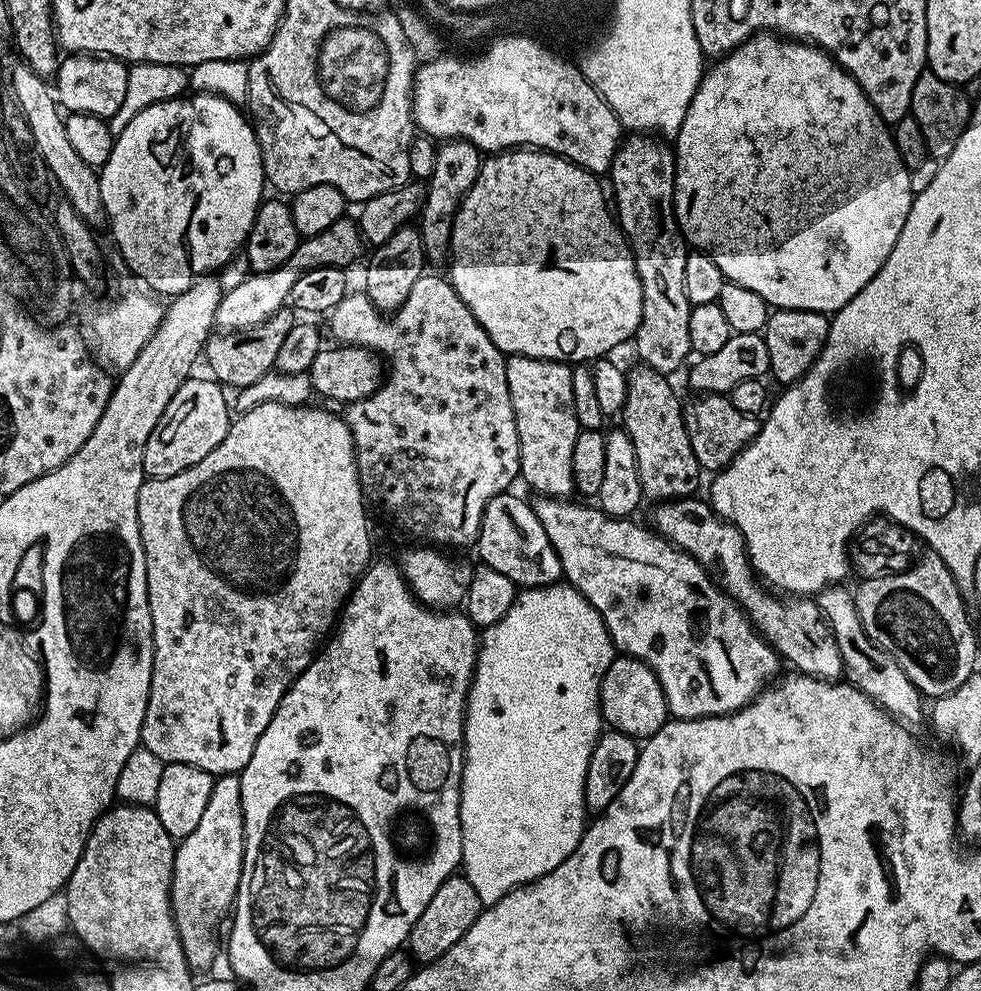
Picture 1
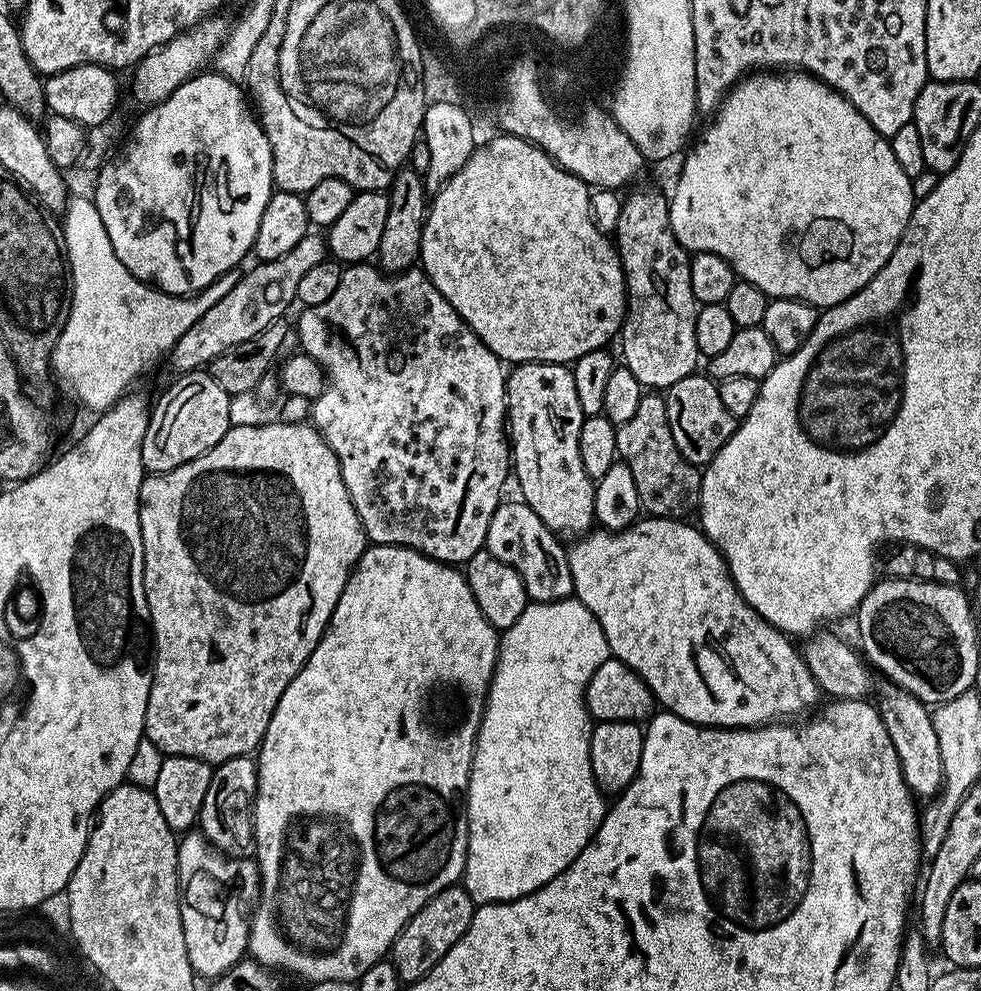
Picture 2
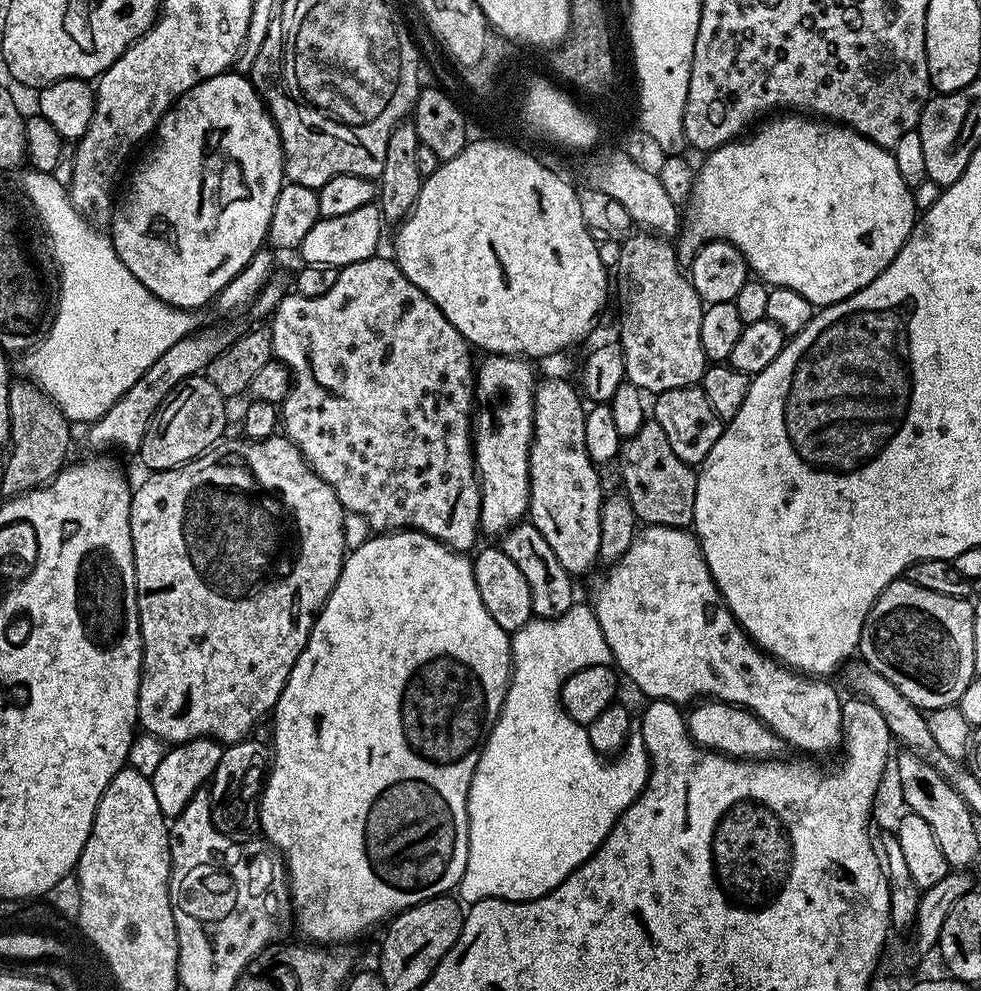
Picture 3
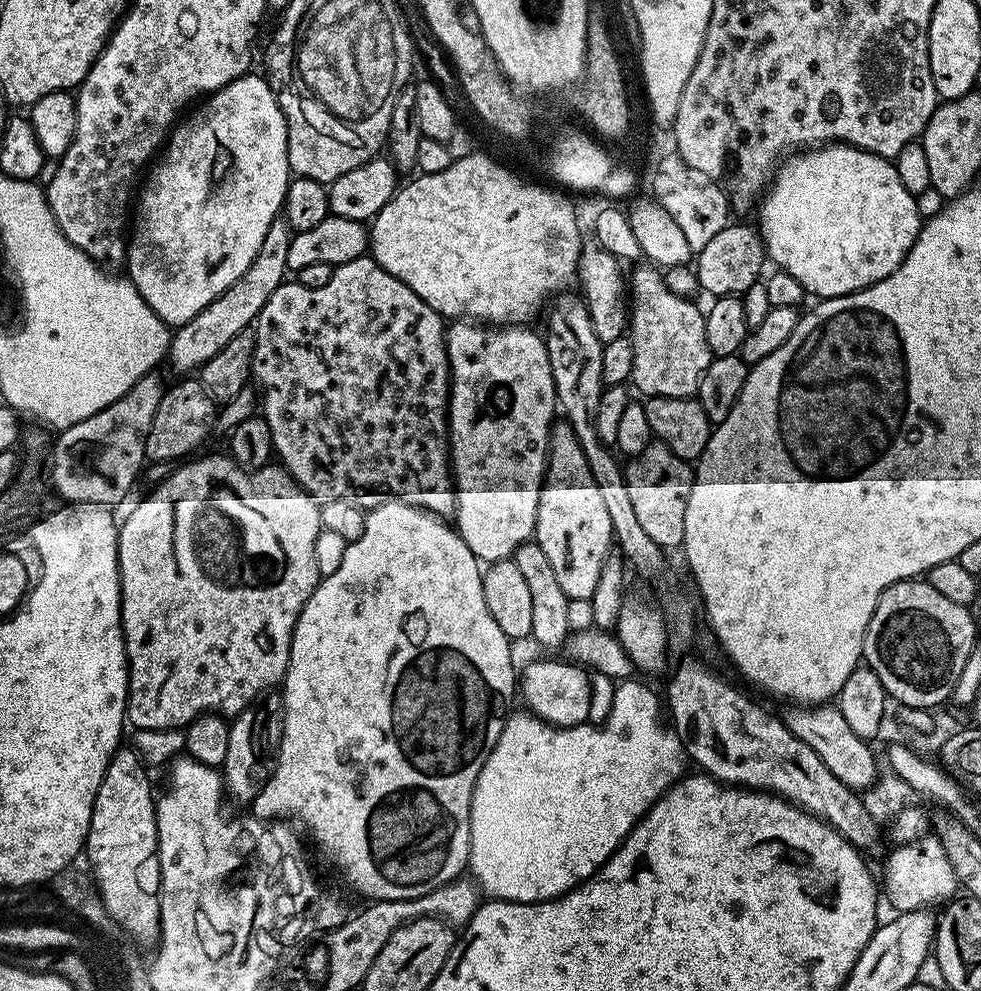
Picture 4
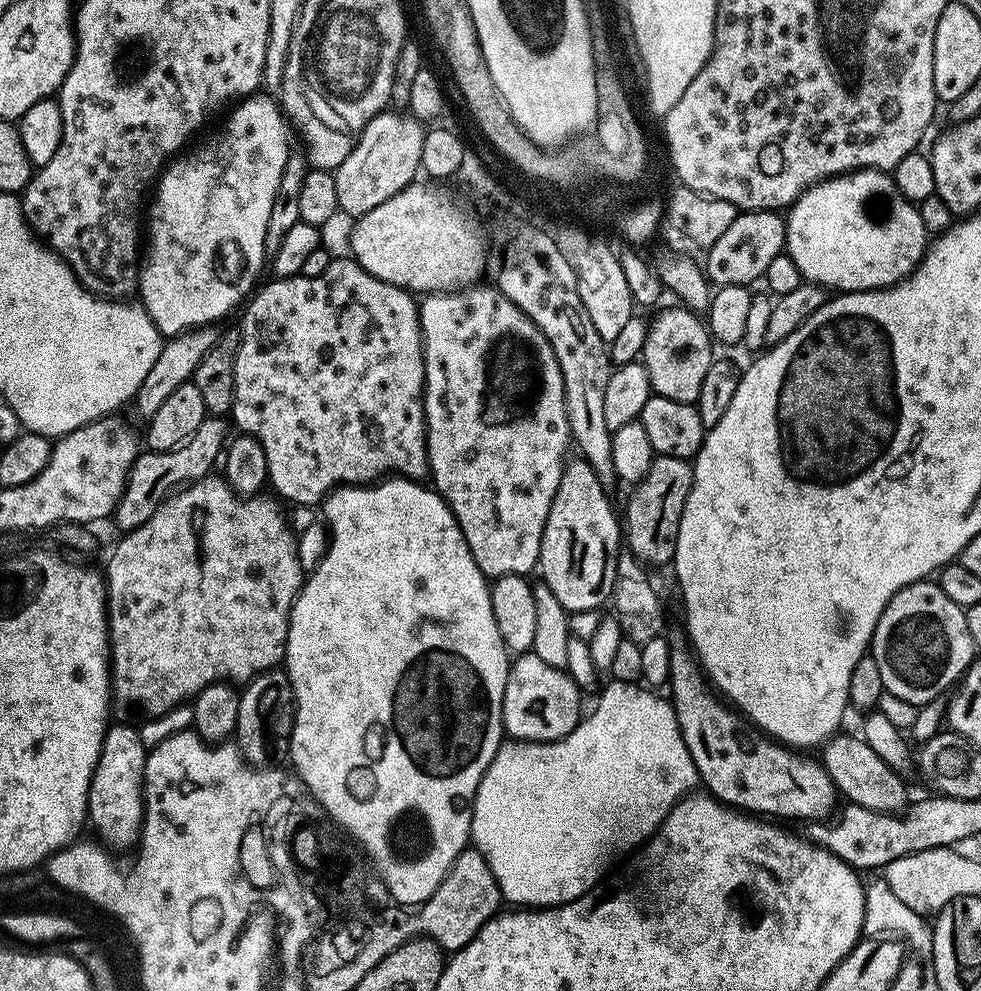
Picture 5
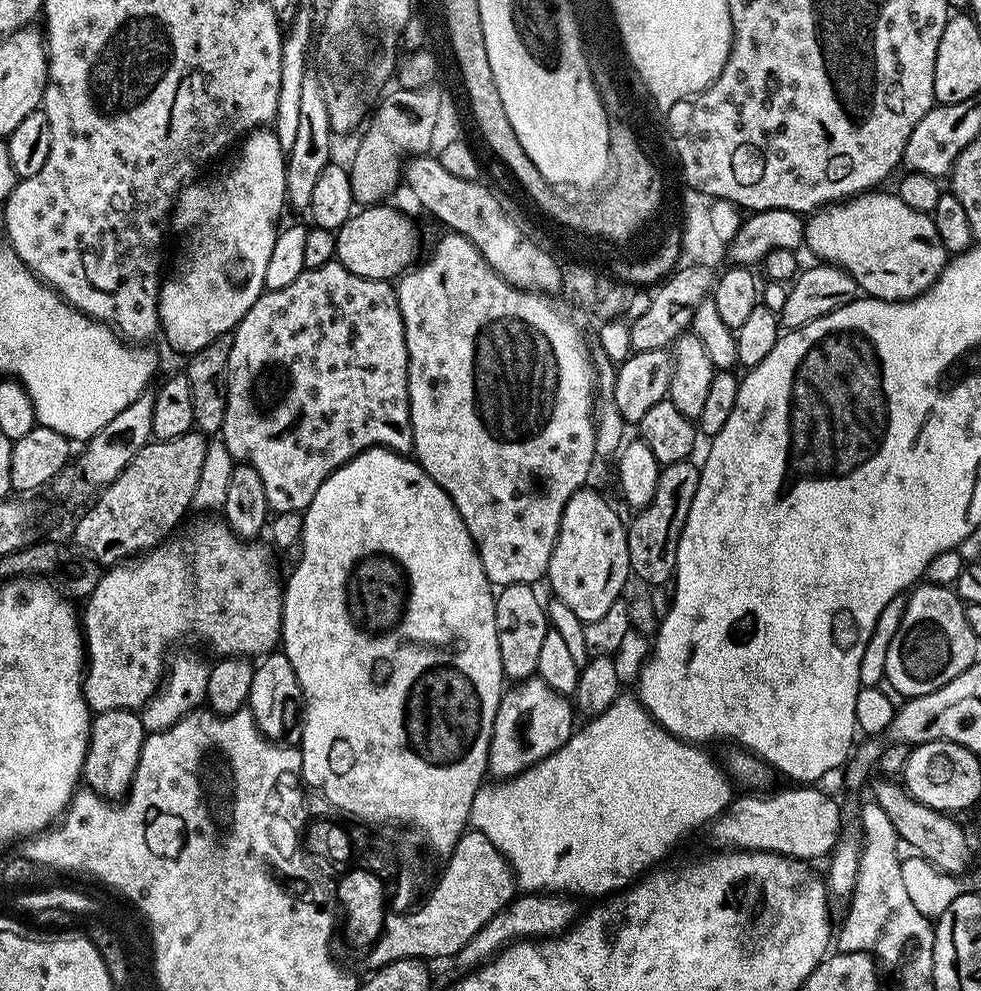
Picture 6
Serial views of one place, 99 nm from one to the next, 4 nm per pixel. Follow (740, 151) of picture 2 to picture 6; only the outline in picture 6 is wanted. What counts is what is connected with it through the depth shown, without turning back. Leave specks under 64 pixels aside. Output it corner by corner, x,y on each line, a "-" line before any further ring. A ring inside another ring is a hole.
869,190
843,202
827,205
809,215
804,225
804,244
816,255
815,259
829,264
839,264
852,275
857,289
873,300
912,300
942,274
948,265
950,253
944,249
938,226
931,215
910,210
902,198
891,191

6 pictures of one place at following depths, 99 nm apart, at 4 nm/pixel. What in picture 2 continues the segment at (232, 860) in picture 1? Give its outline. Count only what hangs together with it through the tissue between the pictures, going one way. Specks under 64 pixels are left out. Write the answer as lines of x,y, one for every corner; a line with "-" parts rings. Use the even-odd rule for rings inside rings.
252,756
230,758
213,767
210,786
200,808
198,828
217,851
231,857
247,857
255,849
254,805
257,786
258,770

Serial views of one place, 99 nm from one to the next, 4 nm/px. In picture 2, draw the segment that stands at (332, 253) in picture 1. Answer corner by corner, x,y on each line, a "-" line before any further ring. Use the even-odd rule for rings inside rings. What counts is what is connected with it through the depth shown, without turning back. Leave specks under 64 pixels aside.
309,234
290,250
290,254
282,254
282,258
253,263
253,268
241,275
238,286
226,294
212,309
206,310
182,338
178,338
176,345
168,353
167,363
172,363
173,373
183,374
194,372
211,365
214,358
218,358
227,348
238,346
254,334
266,330
270,322
281,319
291,304
297,303
298,282
302,282
302,274
307,274
318,262
326,259
326,240
323,235

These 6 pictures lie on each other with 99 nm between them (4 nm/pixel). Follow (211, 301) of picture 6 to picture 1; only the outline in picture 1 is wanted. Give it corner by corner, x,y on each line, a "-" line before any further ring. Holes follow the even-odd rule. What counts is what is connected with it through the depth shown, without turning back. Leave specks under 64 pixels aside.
184,94
179,99
162,101
146,106
133,118
120,135
112,142
110,158
106,158
104,167
99,169
100,189
107,227
112,227
112,236
120,247
120,256
128,263
128,268
136,276
141,276
156,294
165,292
168,298
186,291
191,284
205,274
215,273
224,267
232,256
243,249
250,226
259,210
262,197
265,195
266,181
264,179
264,159
260,153
260,143
256,140
256,129
250,123
249,117
237,105
224,97
211,94

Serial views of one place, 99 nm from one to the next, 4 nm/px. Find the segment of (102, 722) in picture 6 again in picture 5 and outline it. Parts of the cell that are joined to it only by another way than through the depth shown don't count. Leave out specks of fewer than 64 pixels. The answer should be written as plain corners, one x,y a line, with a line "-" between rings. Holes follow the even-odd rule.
128,722
117,723
113,723
104,736
102,754
88,791
88,820
96,827
97,834
101,836
99,839
112,850
128,848
131,844
133,847
140,839
140,827
144,824
144,767
149,754
140,737
139,727

